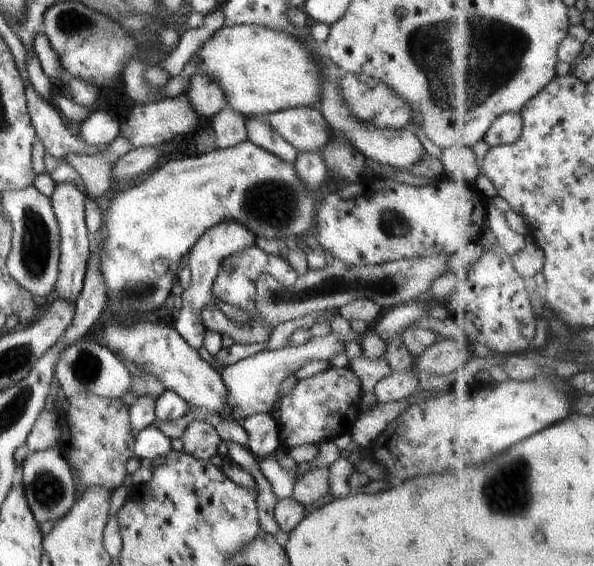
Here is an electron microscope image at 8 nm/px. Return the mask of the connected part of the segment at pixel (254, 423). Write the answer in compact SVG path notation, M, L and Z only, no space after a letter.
M255 413L242 420L241 425L247 432L247 447L258 460L271 458L274 451L283 447L274 414Z

